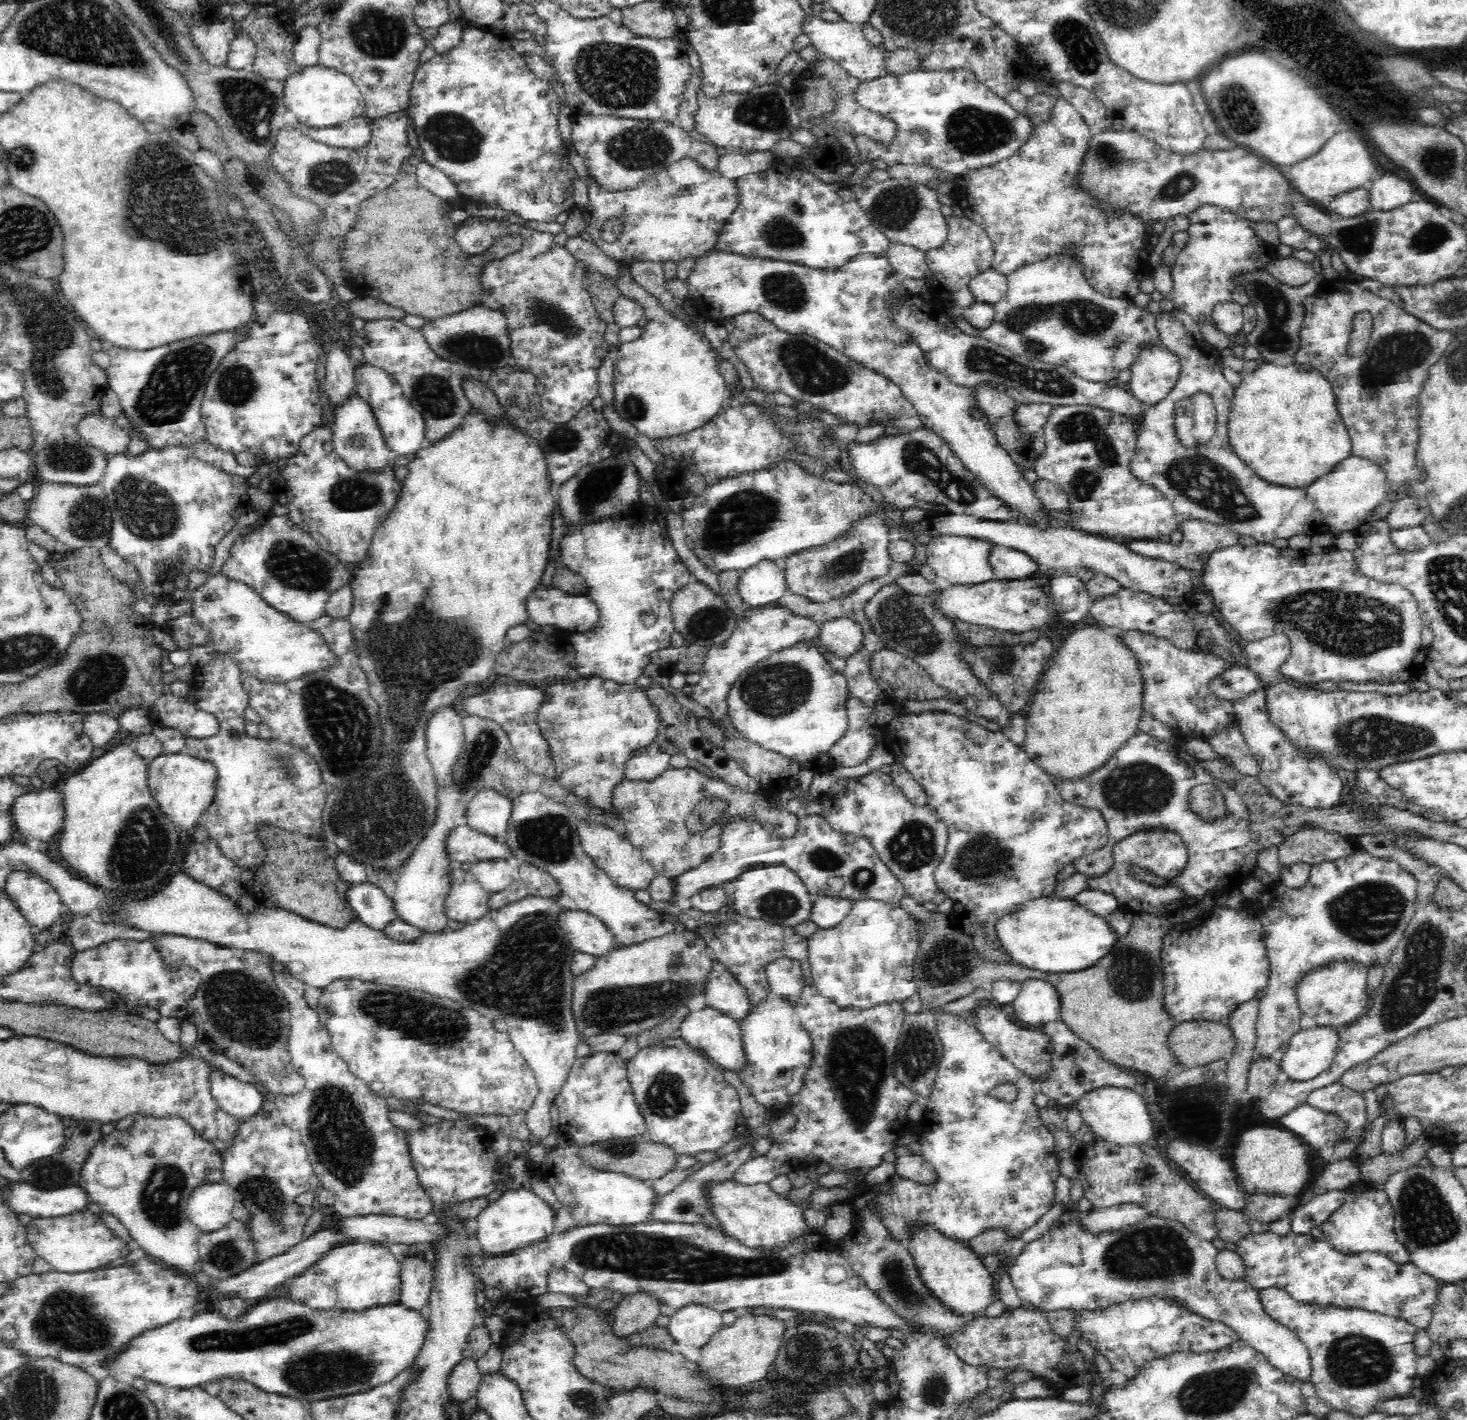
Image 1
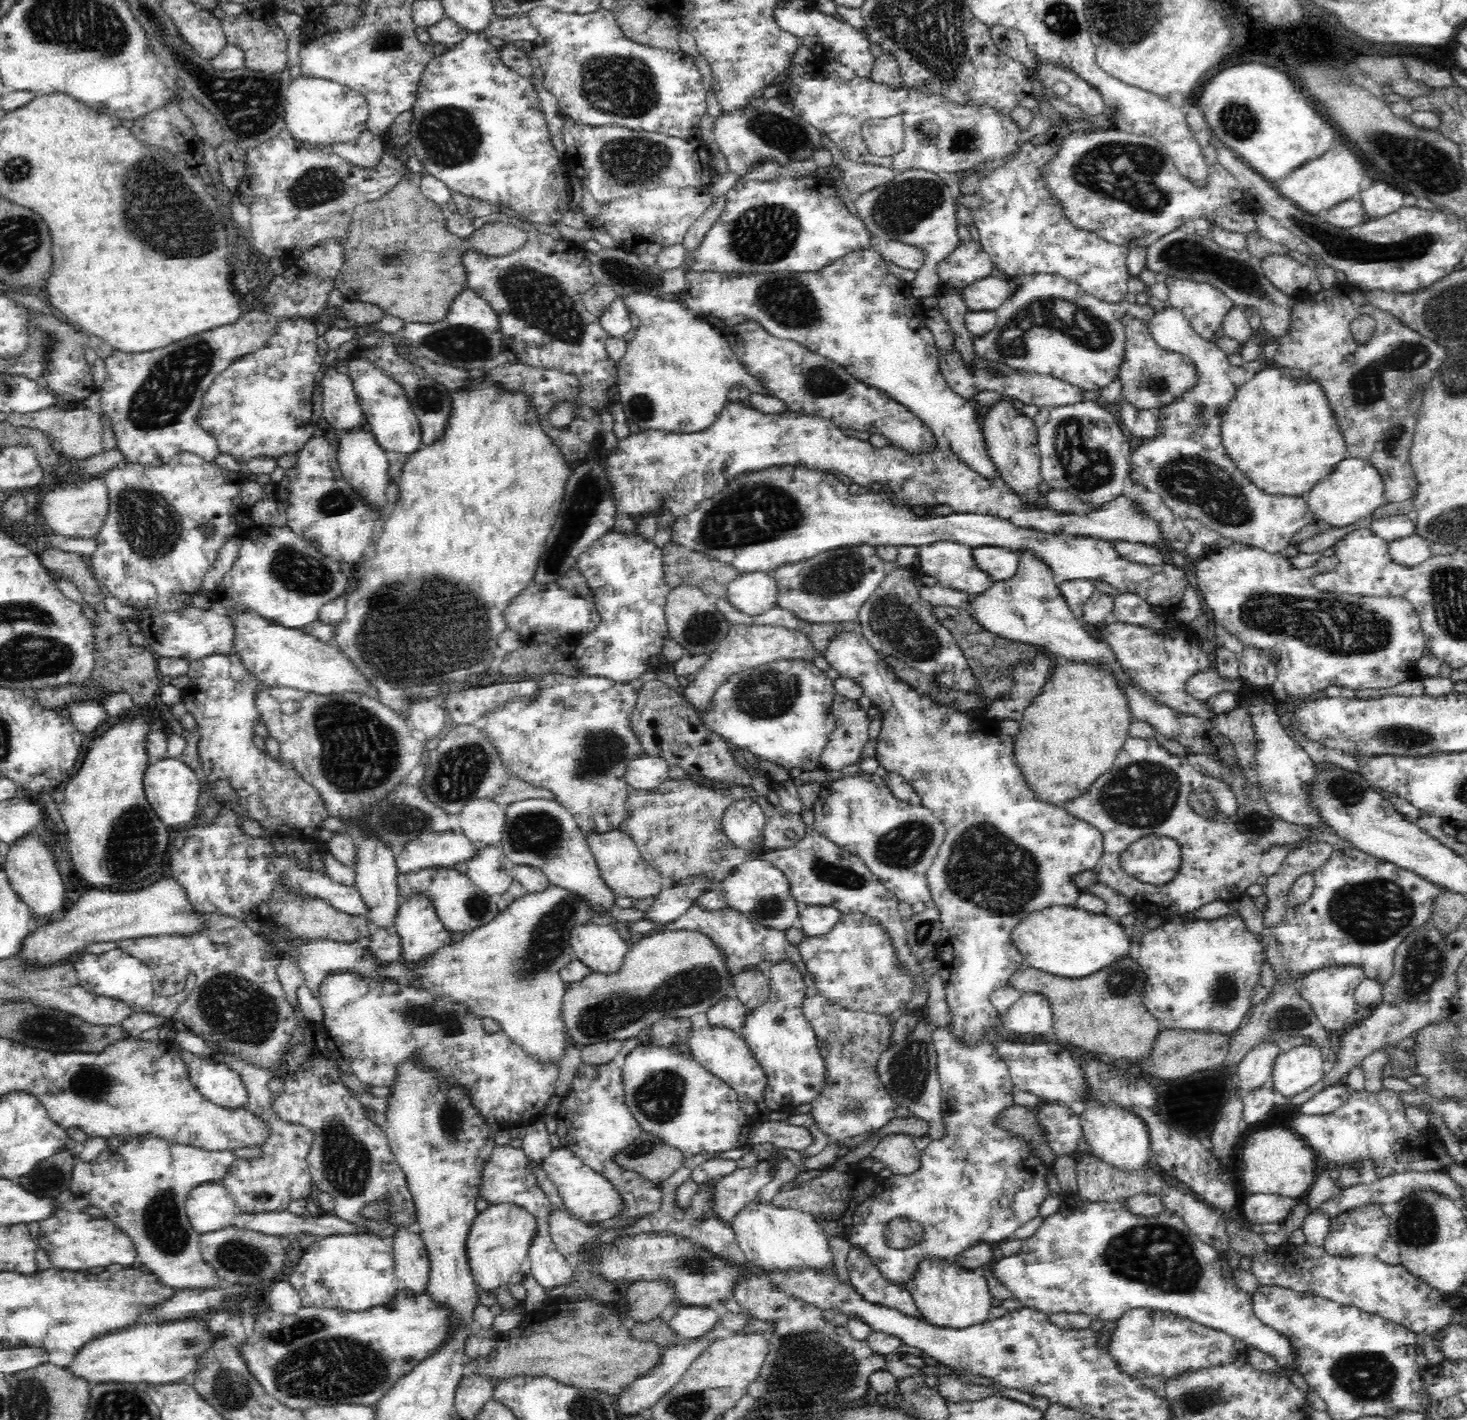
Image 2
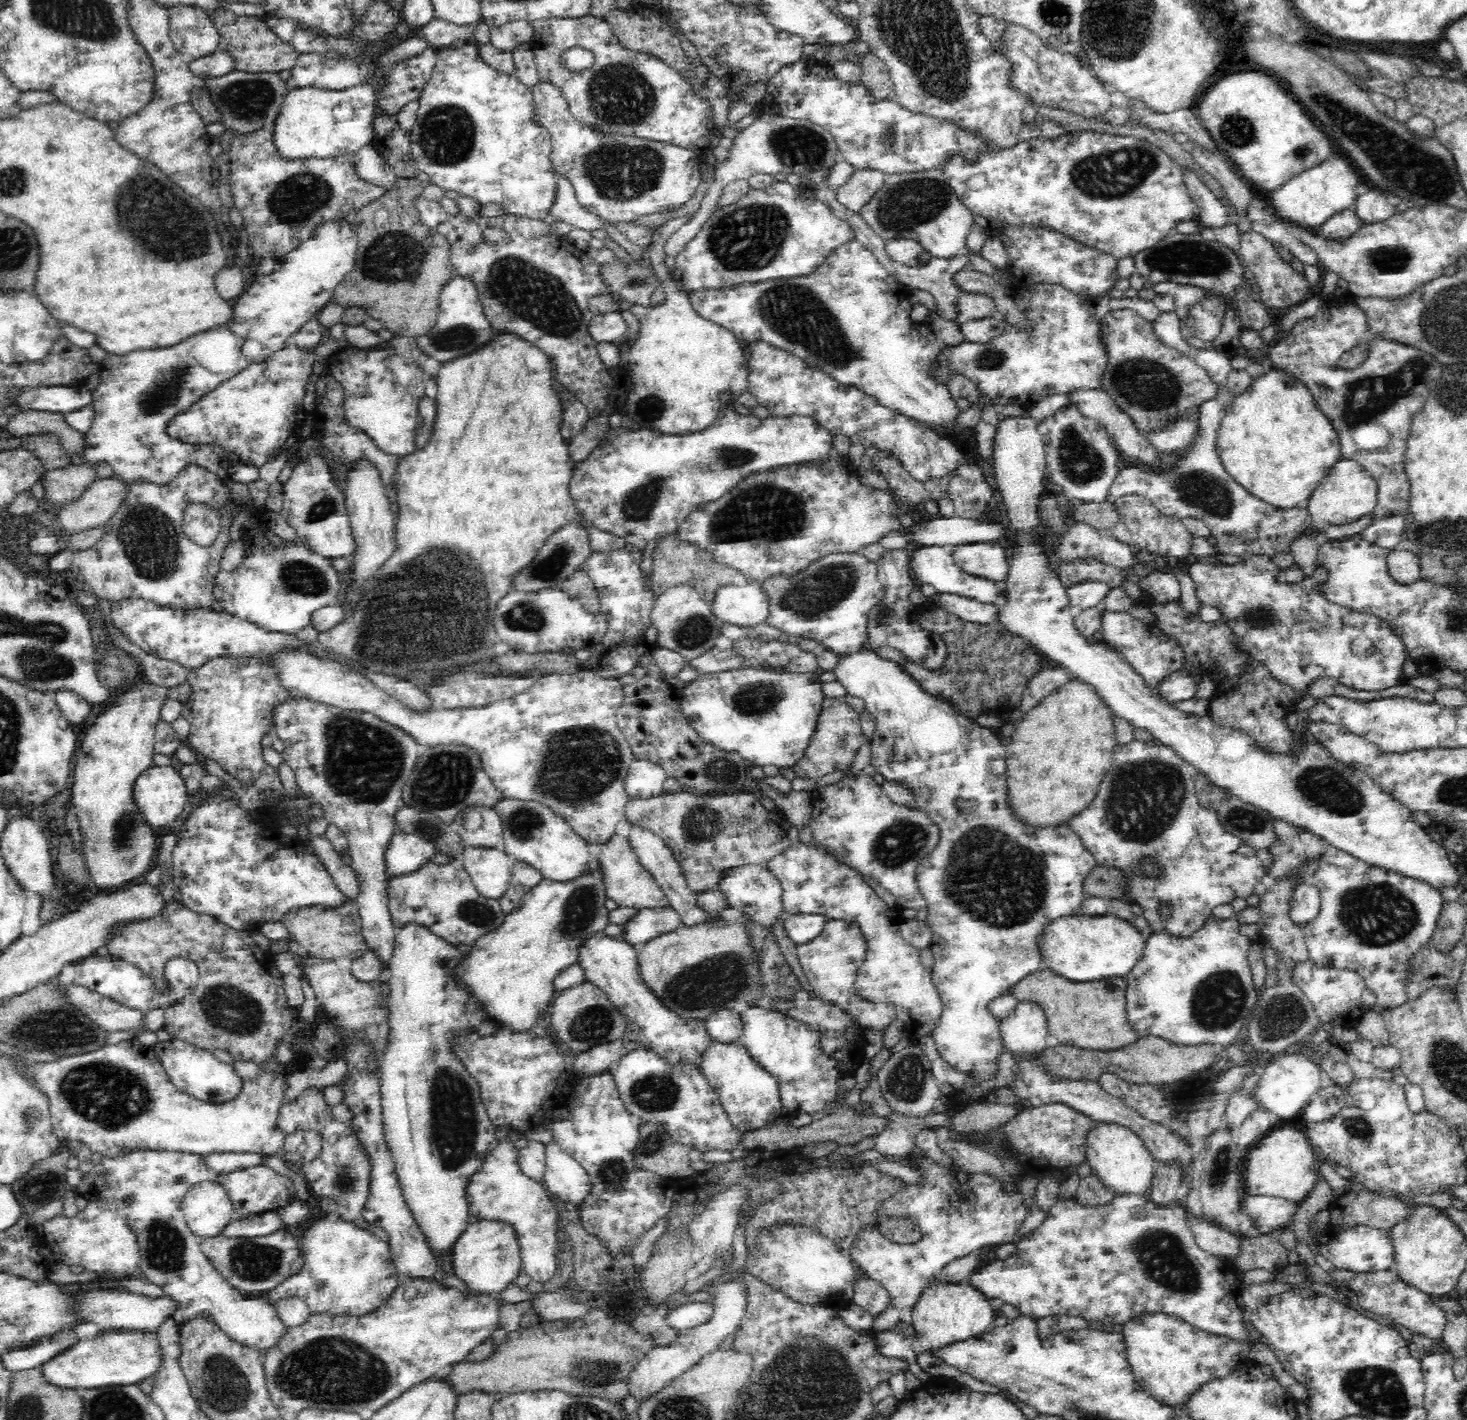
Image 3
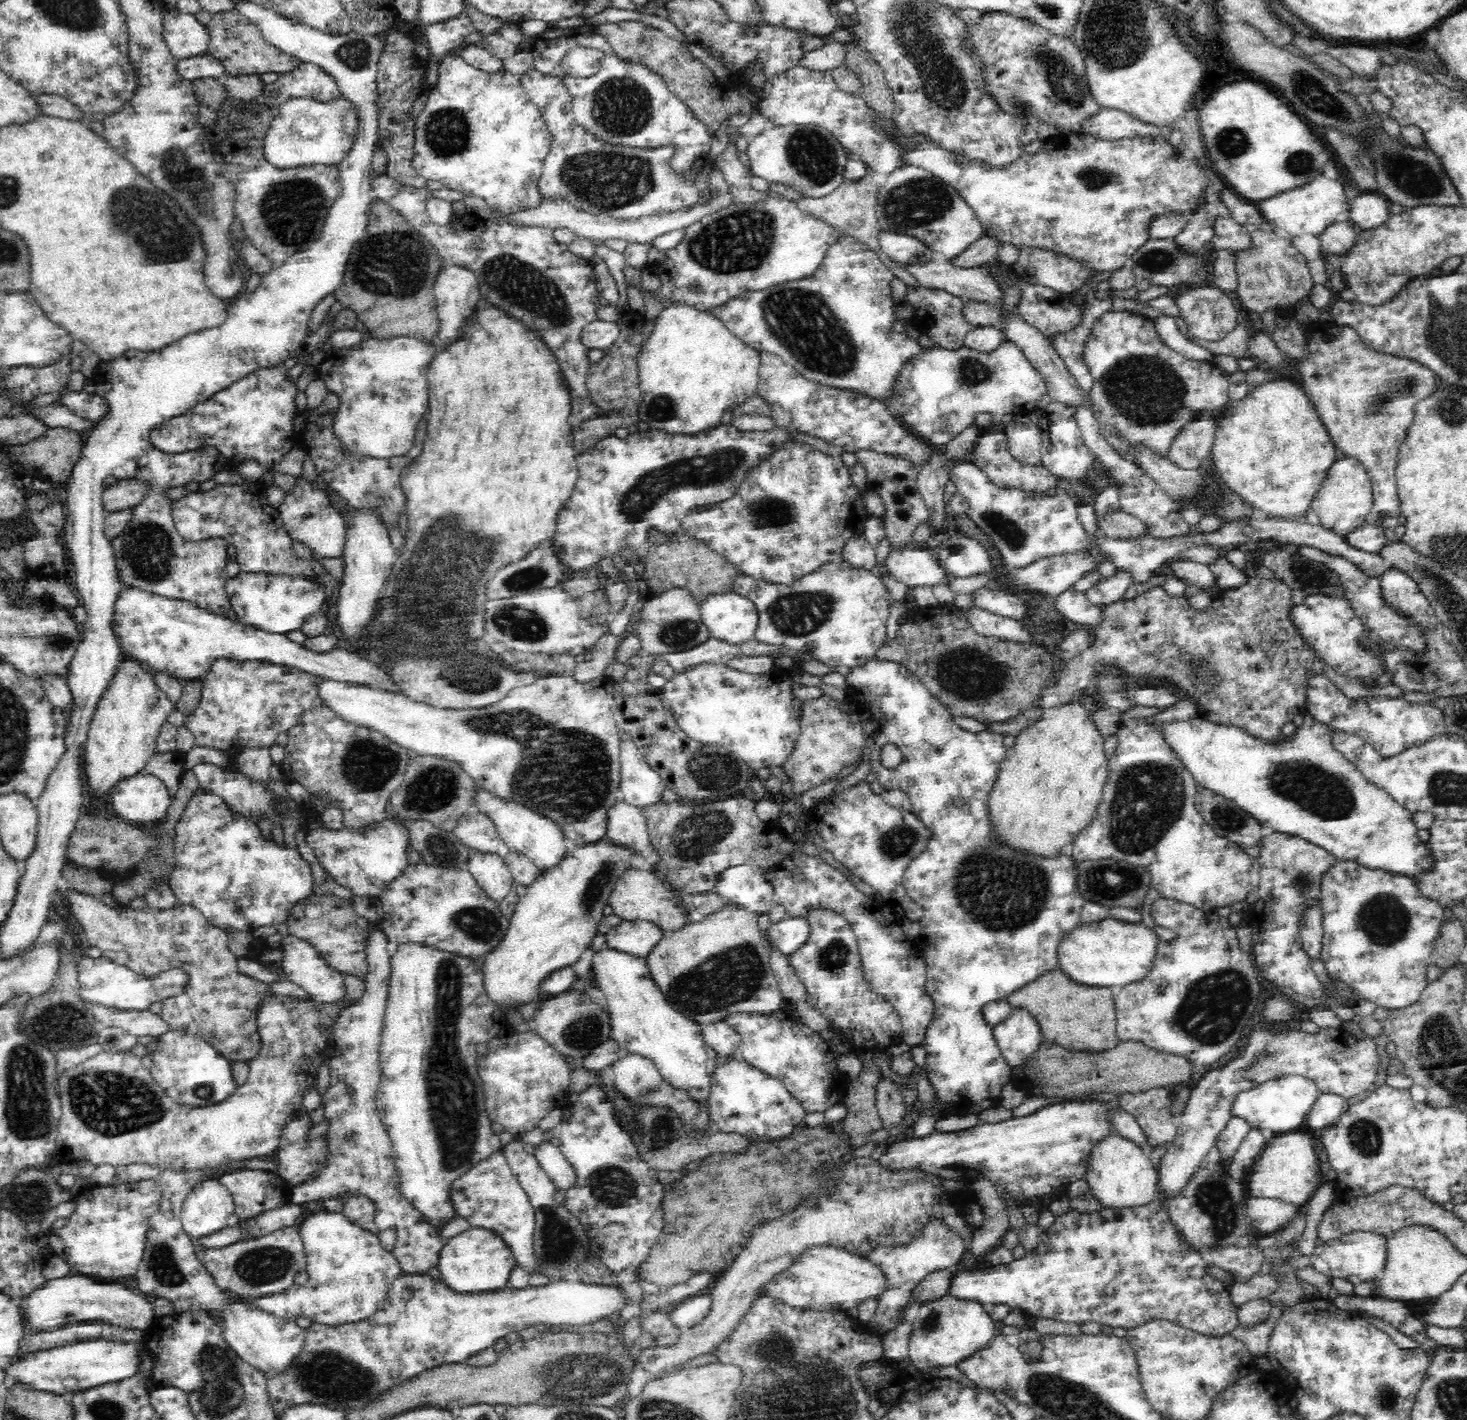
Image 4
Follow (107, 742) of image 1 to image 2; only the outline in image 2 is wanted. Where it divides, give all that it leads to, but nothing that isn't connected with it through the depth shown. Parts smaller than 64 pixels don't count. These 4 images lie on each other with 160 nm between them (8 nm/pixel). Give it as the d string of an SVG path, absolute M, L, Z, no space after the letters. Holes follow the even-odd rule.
M93 701L72 702L72 704L68 704L66 713L82 734L89 734L92 737L109 716L104 706Z

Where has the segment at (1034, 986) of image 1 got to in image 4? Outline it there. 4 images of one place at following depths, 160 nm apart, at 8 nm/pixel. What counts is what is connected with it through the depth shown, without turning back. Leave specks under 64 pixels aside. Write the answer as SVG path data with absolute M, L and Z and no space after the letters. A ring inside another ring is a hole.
M1013 1009L1004 1022L993 1028L993 1034L1010 1067L1026 1064L1042 1044L1042 1028L1026 1009Z

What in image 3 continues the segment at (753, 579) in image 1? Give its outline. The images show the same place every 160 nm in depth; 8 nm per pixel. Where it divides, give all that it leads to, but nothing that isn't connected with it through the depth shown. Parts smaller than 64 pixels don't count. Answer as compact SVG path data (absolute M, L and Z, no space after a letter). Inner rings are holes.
M762 583L720 586L711 603L713 614L723 622L738 624L741 628L756 626L768 619L768 593Z

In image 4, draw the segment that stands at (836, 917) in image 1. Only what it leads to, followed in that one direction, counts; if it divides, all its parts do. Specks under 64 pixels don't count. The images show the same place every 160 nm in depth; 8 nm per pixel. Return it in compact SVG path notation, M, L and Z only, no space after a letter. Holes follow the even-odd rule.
M786 917L772 923L766 930L768 940L776 950L784 955L791 955L804 946L810 936L810 921L806 917Z

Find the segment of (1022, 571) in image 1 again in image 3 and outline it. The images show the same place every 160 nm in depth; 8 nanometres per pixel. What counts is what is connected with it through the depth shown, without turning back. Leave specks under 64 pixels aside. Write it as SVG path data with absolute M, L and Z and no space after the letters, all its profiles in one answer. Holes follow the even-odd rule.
M978 542L976 545L954 547L953 554L967 574L988 578L999 585L1008 577L1010 564L1001 545Z

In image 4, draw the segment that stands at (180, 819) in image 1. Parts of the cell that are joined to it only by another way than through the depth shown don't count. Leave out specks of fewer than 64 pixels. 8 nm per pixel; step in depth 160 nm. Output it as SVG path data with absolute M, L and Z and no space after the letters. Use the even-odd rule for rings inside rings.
M142 769L138 774L120 780L108 803L112 803L119 818L128 822L161 822L174 797L164 779Z

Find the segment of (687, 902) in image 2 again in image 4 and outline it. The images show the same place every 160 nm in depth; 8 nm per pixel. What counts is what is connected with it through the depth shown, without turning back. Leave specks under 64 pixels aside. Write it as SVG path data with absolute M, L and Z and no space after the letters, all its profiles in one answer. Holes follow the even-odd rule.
M622 919L605 934L605 937L608 946L644 957L667 933L658 923L654 923L650 919Z

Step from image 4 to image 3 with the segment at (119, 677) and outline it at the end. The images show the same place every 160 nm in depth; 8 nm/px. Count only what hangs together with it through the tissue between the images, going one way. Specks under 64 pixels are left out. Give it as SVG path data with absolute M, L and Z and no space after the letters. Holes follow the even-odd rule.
M137 683L110 702L105 710L85 727L85 735L77 756L70 802L77 816L79 850L92 884L120 890L154 866L158 852L158 836L134 803L134 784L148 767L154 765L155 728L161 718L160 702L168 695L164 686Z

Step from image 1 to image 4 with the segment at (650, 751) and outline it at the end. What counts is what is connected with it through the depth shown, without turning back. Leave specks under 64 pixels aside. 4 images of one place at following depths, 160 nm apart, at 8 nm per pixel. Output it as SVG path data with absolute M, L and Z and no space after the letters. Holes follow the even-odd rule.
M622 734L622 776L620 798L630 805L647 807L662 801L664 781L654 767L648 765L628 734Z

